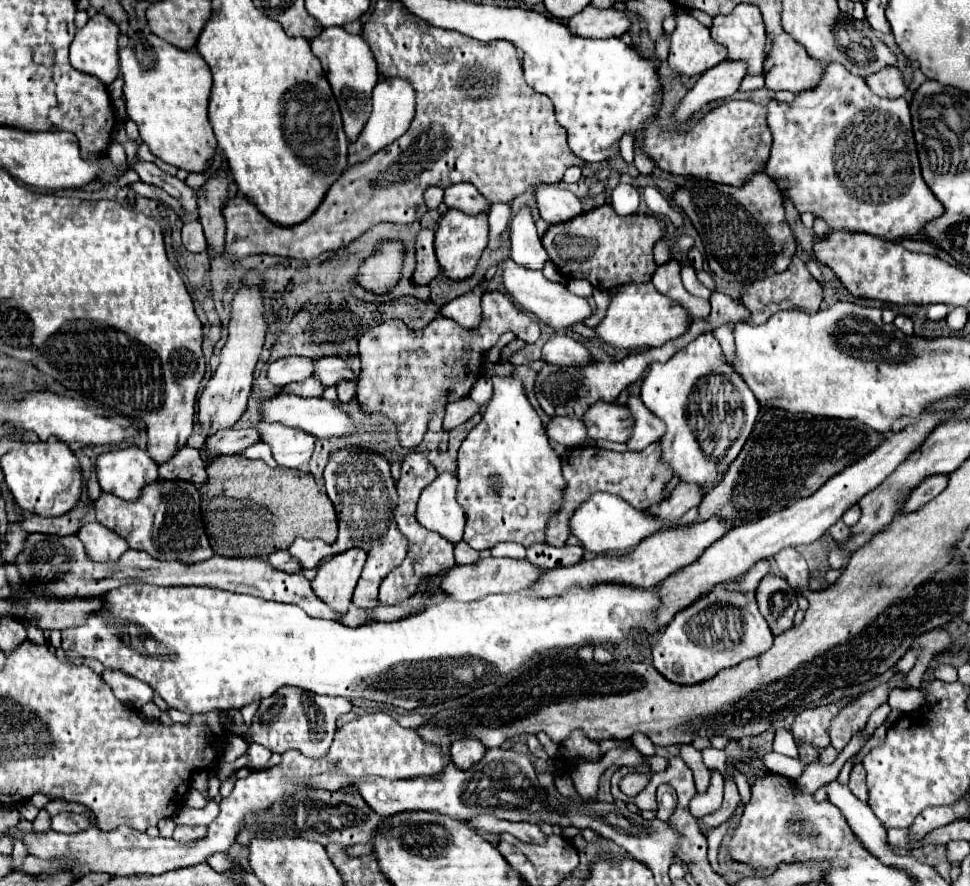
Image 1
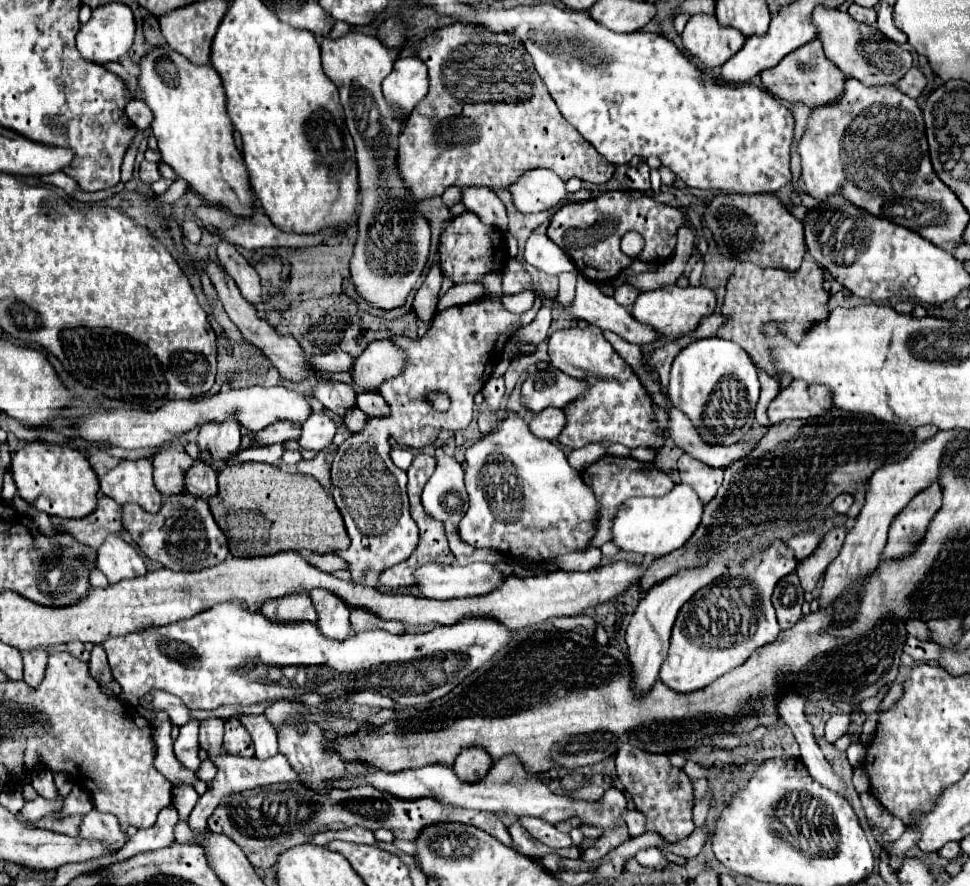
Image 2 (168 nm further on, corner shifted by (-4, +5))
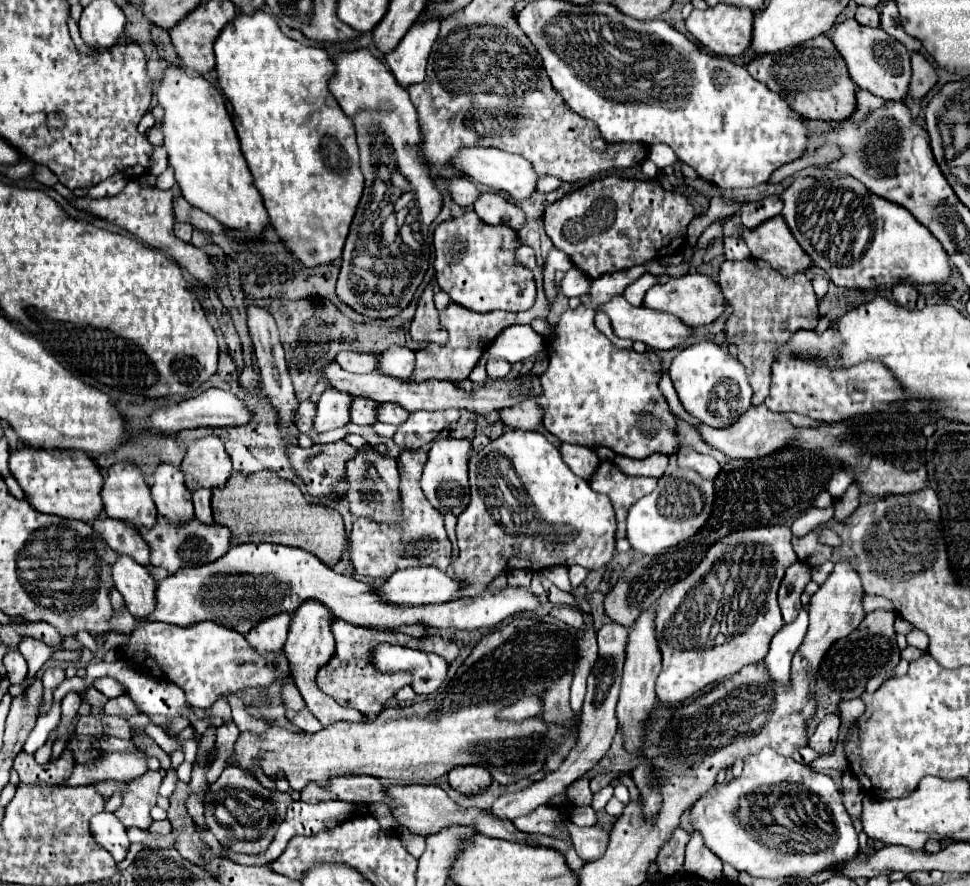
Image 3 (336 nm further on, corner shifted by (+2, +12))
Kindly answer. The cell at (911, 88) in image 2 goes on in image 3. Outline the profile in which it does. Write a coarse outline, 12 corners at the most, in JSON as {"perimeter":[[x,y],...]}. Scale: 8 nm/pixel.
{"perimeter":[[912,54],[910,96],[922,100],[938,82],[936,68]]}

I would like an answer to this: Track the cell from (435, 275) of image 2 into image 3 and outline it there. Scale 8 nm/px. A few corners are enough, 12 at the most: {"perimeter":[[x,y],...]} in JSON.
{"perimeter":[[432,284],[420,296],[410,338],[444,346]]}

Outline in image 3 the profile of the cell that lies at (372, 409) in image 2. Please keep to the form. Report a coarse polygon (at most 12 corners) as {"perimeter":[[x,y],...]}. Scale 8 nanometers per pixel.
{"perimeter":[[382,404],[378,420],[394,426],[404,424],[408,410],[402,406]]}

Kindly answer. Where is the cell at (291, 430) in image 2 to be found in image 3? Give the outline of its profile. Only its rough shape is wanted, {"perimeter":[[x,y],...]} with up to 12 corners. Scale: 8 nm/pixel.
{"perimeter":[[312,400],[300,404],[296,412],[296,428],[312,430],[316,404]]}

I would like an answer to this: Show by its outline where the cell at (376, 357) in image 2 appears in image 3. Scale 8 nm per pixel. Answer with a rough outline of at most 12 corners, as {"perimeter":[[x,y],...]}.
{"perimeter":[[392,346],[380,358],[380,370],[408,380],[414,372],[414,352]]}

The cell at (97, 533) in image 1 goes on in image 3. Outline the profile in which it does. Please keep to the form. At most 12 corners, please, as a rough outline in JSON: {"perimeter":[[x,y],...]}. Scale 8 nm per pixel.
{"perimeter":[[118,556],[116,590],[138,620],[156,606],[156,582],[144,566]]}

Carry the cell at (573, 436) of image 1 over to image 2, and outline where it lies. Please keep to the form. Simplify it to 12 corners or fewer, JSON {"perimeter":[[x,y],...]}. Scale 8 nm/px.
{"perimeter":[[544,409],[530,421],[532,433],[556,441],[566,417],[562,409]]}

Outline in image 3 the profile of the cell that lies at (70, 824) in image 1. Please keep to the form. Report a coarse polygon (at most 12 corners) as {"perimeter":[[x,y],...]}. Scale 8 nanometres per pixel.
{"perimeter":[[110,812],[90,820],[96,842],[114,856],[126,858],[126,828]]}

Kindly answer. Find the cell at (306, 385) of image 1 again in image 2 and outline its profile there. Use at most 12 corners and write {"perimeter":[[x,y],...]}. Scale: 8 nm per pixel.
{"perimeter":[[330,377],[316,379],[312,395],[340,417],[356,391]]}

